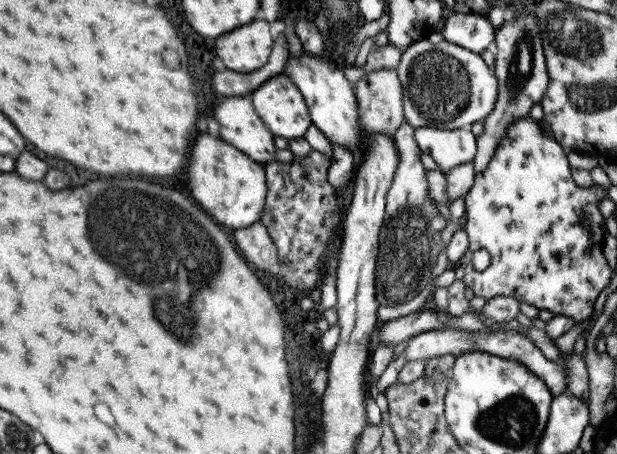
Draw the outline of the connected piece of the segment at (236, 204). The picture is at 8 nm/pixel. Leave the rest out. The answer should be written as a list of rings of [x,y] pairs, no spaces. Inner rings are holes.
[[[196,135],[190,149],[192,153],[186,163],[186,183],[192,199],[224,227],[244,229],[259,222],[268,191],[263,167],[233,145],[210,135]]]

